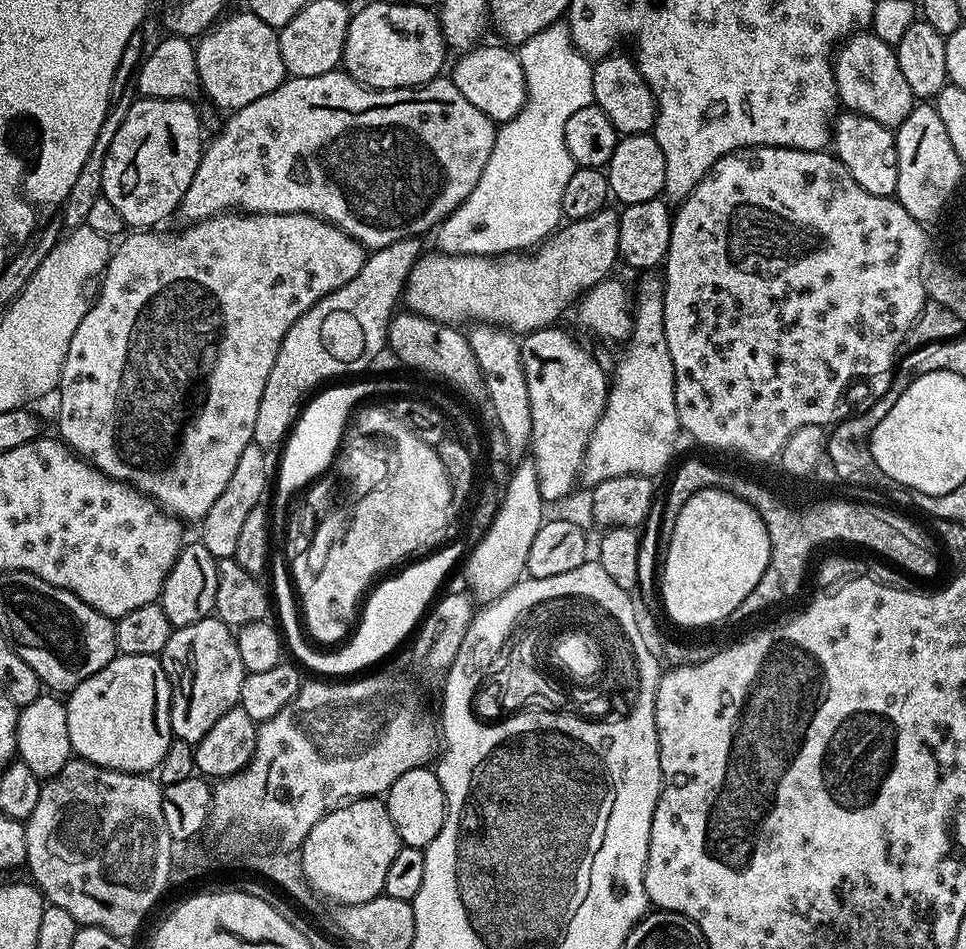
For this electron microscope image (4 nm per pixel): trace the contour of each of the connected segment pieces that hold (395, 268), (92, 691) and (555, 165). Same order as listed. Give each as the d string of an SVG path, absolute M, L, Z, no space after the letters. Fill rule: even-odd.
M416 238L396 240L390 246L375 249L365 259L360 273L350 278L346 286L334 290L329 296L323 296L313 308L301 314L298 322L294 322L294 326L290 326L286 338L282 338L278 358L274 358L274 370L270 370L270 378L266 378L266 390L262 390L262 402L258 402L258 418L254 418L252 435L258 447L270 450L288 436L302 401L313 390L319 389L328 382L323 380L328 380L331 376L344 376L347 372L360 372L363 368L371 366L372 359L380 351L385 351L389 324L392 323L394 313L397 311L396 303L398 305L401 303L404 284L408 281L408 271L422 255L420 242Z
M117 654L98 674L72 689L66 703L70 742L79 759L115 772L148 774L159 769L174 739L172 682L160 656Z
M526 105L522 106L519 117L511 121L510 126L505 127L508 128L505 132L503 129L502 134L497 135L496 141L494 142L494 150L486 162L486 170L482 170L482 178L478 178L474 190L470 190L468 197L448 217L440 221L438 227L435 229L436 244L440 247L437 249L441 253L451 254L453 256L499 256L513 250L528 250L547 240L557 228L561 227L562 193L566 191L566 182L570 182L570 178L576 173L578 165L572 159L570 150L556 148L556 124L566 124L564 114L548 114L544 108L527 108Z

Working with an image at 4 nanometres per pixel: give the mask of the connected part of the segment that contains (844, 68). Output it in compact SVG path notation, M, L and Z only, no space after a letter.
M853 35L835 55L834 71L836 95L839 103L848 107L845 109L870 118L873 124L881 124L893 130L900 128L912 113L914 97L898 66L896 49L893 45L882 42L876 35Z

